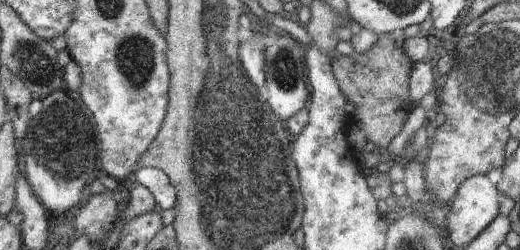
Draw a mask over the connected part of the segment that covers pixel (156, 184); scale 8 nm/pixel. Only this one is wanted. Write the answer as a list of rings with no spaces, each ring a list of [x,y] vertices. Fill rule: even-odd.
[[[154,167],[138,169],[138,172],[134,173],[133,180],[152,193],[159,211],[168,210],[177,205],[177,192],[162,170]]]

